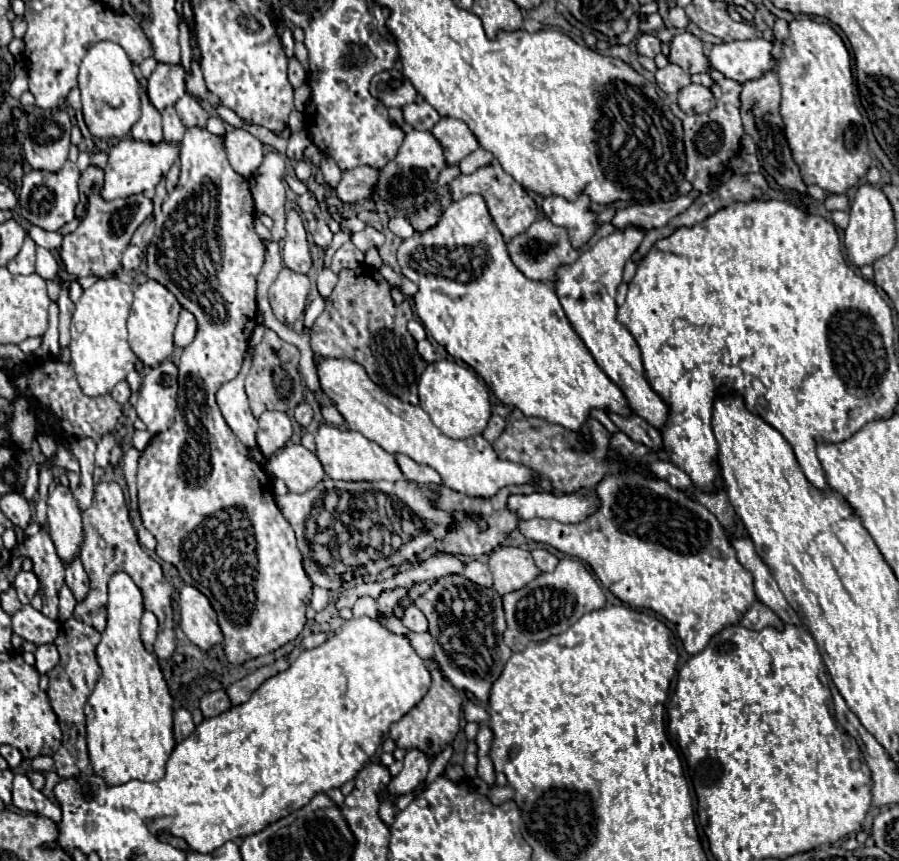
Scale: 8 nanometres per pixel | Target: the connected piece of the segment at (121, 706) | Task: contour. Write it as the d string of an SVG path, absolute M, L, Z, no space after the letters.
M119 571L109 579L109 603L107 603L107 627L101 633L101 643L97 645L97 663L101 667L101 677L85 703L87 715L87 745L93 771L99 773L107 785L121 785L129 779L161 779L165 775L165 763L175 747L173 739L173 699L169 687L159 669L157 657L145 649L141 641L141 615L143 615L143 595L133 579Z

